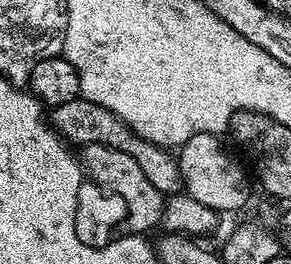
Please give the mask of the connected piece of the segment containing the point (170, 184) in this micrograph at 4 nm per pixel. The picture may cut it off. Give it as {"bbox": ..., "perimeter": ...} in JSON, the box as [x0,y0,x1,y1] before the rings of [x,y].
{"bbox":[49,97,183,196],"perimeter":[[[77,97],[71,102],[64,103],[63,106],[52,109],[49,121],[50,125],[72,145],[81,148],[91,144],[111,146],[112,149],[121,150],[130,155],[135,159],[135,162],[138,162],[139,168],[146,175],[147,180],[151,182],[151,186],[159,190],[162,195],[170,196],[182,189],[183,178],[178,159],[168,149],[147,142],[146,139],[135,134],[130,130],[128,124],[122,122],[105,106],[99,106],[98,103]]]}

